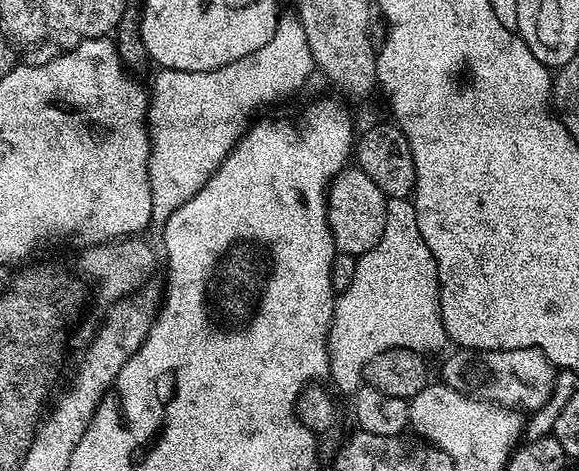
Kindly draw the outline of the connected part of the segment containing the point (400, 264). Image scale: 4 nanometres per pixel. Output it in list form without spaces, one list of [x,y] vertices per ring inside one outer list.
[[[391,197],[386,203],[387,223],[382,238],[371,251],[361,257],[363,267],[357,268],[349,286],[336,294],[333,318],[329,324],[329,371],[332,388],[353,395],[363,385],[363,370],[372,357],[383,351],[406,349],[422,355],[437,353],[447,345],[443,319],[441,318],[441,284],[437,278],[437,264],[419,235],[419,223],[415,219],[415,207],[409,197]]]

